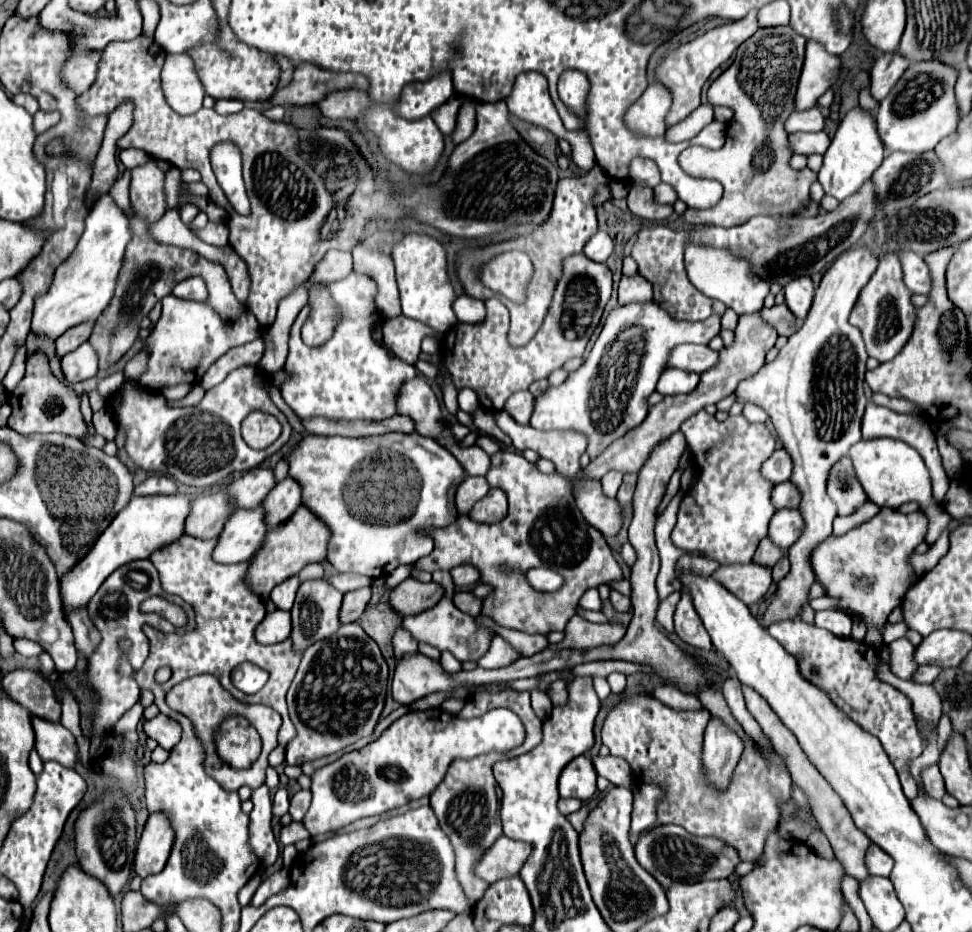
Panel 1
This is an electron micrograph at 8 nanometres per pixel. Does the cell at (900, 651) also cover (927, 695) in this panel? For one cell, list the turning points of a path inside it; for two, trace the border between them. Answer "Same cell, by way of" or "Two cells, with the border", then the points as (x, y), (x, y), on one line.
Two cells, with the border (888, 665), (888, 669), (892, 672), (892, 675), (898, 676), (900, 679), (903, 680), (912, 681)

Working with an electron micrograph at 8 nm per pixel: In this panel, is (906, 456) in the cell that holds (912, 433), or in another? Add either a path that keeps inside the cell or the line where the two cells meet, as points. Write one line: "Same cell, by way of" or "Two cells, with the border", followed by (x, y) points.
Two cells, with the border (862, 439), (896, 438), (915, 448), (925, 461), (929, 471), (935, 502)

